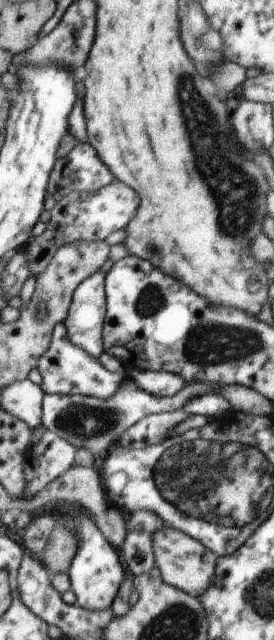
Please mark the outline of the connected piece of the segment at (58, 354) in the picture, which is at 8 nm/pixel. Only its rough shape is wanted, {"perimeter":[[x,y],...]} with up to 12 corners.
{"perimeter":[[52,327],[38,365],[45,394],[108,399],[124,373],[108,371]]}

